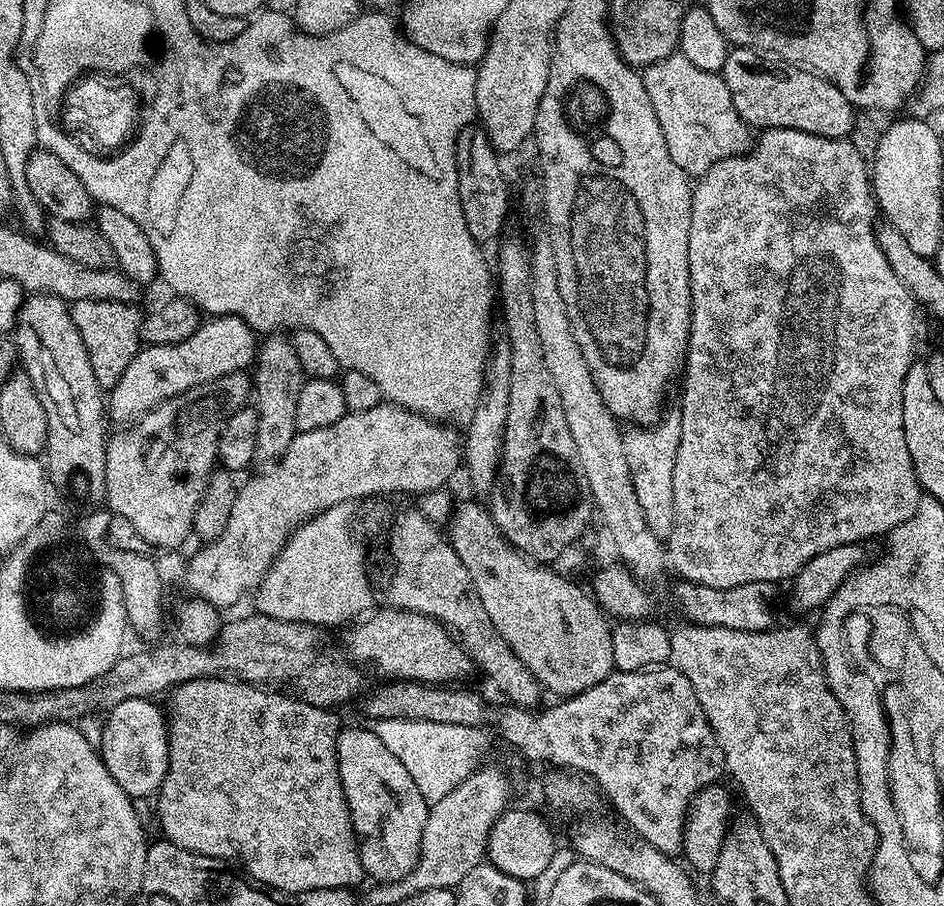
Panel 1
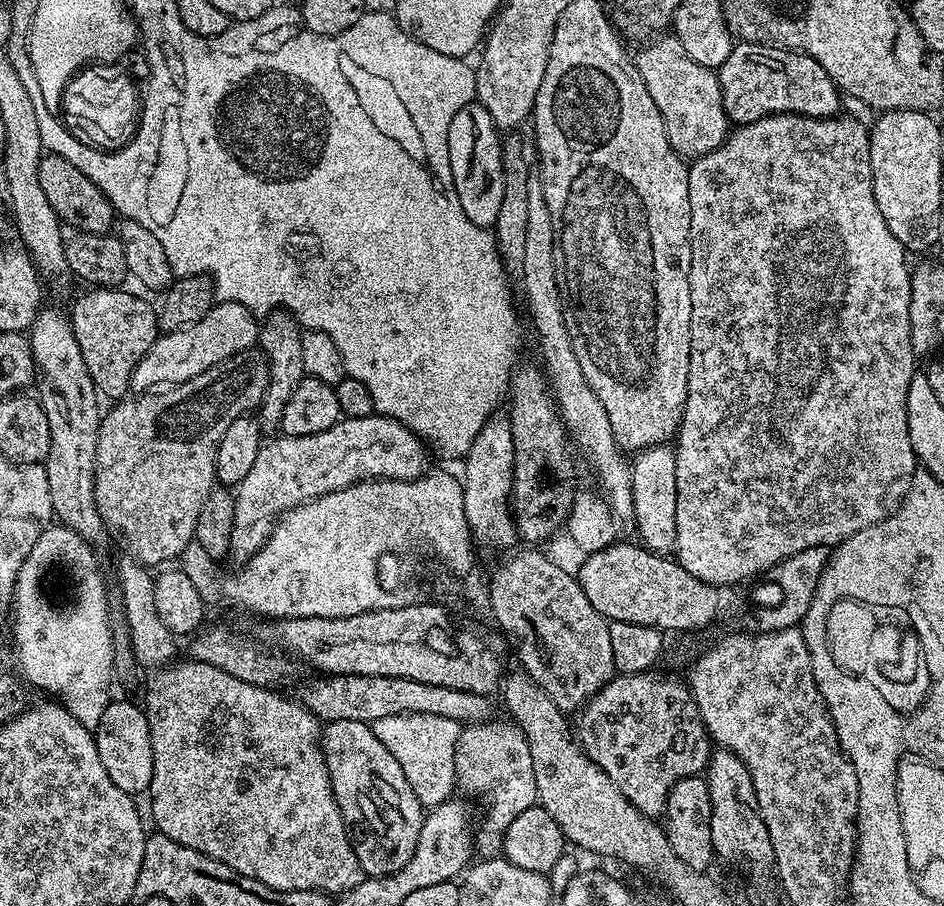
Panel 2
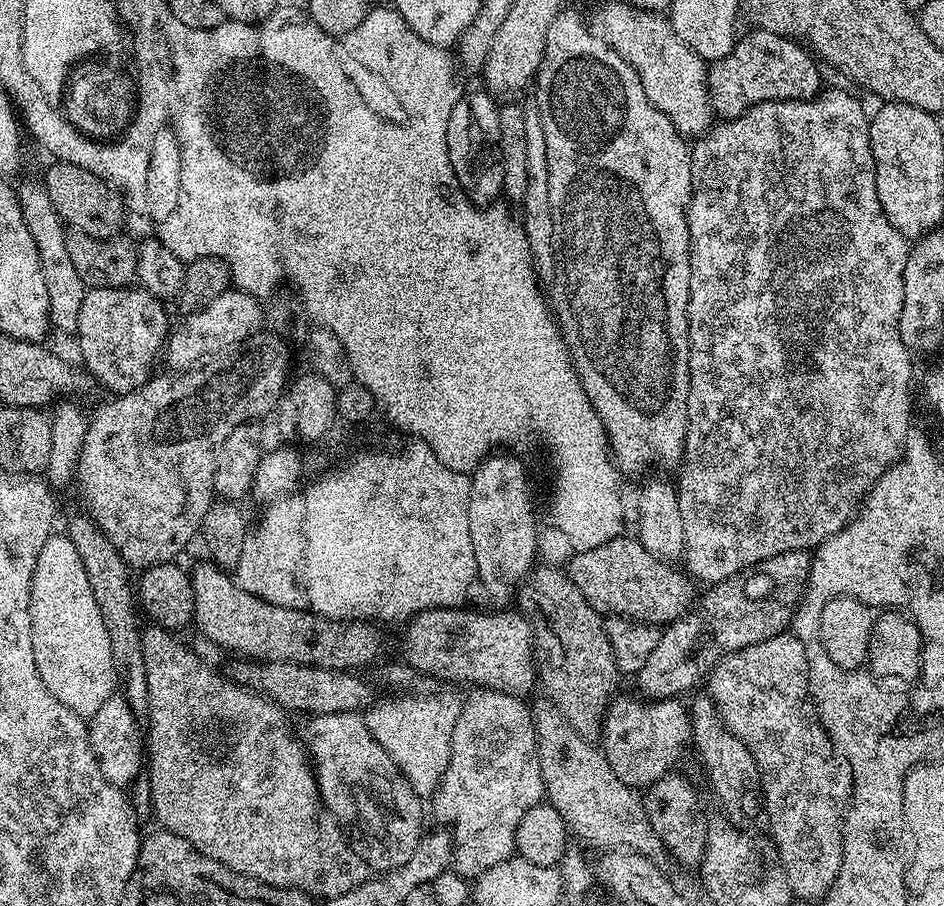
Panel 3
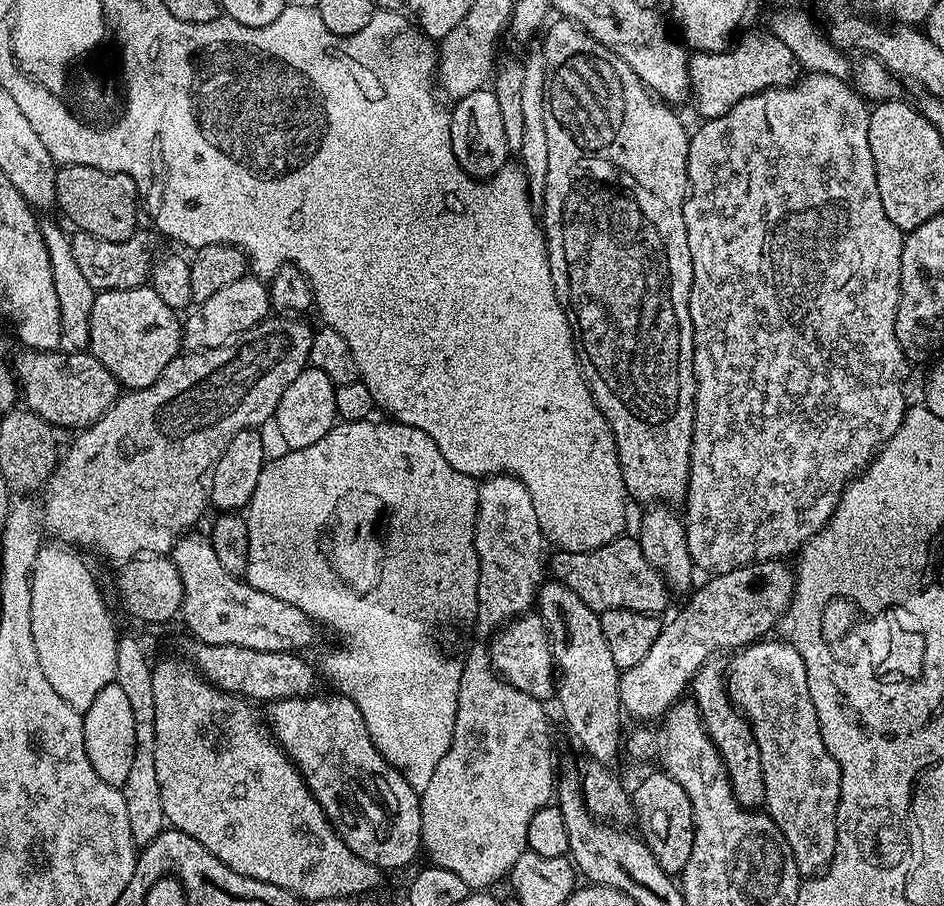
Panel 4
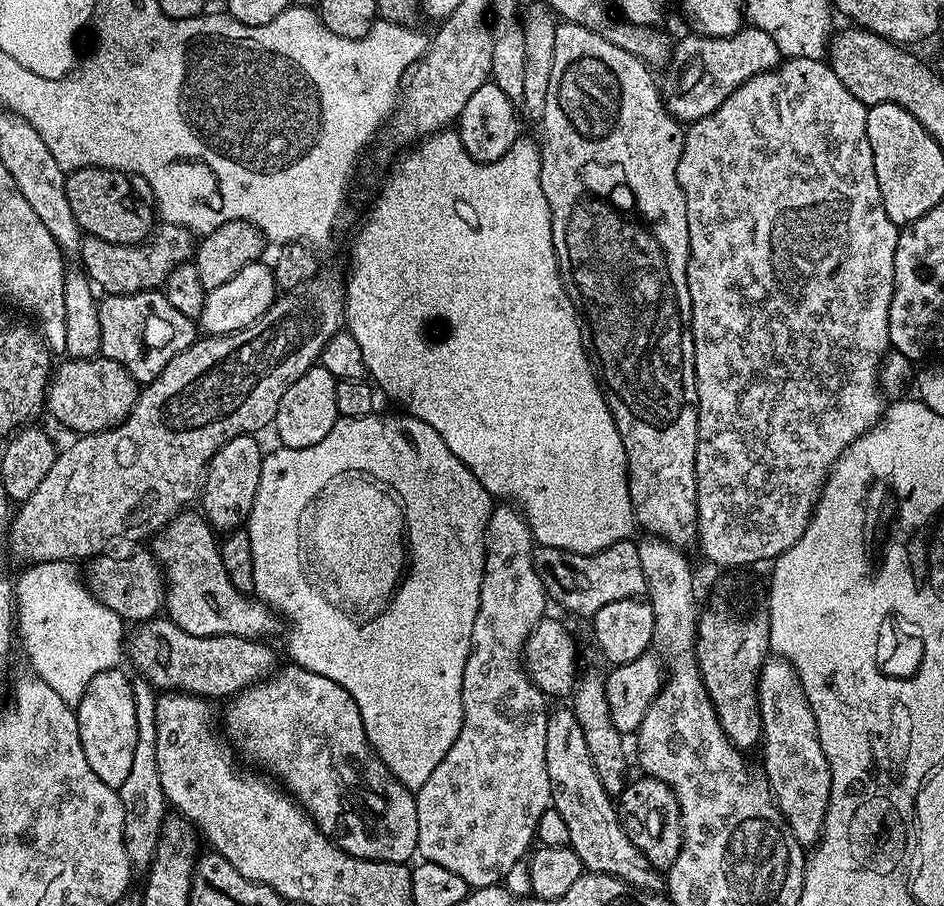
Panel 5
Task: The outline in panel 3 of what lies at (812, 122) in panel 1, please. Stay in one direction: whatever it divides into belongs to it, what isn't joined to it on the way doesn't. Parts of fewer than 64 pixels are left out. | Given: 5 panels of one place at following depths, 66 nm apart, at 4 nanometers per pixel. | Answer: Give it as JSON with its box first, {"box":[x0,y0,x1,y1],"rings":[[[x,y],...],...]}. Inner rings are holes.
{"box":[708,30,822,121],"rings":[[[752,30],[749,36],[741,35],[737,39],[734,50],[726,54],[726,58],[708,68],[713,113],[721,121],[733,120],[762,102],[811,100],[822,88],[819,67],[821,65],[803,43],[789,40],[787,36]]]}

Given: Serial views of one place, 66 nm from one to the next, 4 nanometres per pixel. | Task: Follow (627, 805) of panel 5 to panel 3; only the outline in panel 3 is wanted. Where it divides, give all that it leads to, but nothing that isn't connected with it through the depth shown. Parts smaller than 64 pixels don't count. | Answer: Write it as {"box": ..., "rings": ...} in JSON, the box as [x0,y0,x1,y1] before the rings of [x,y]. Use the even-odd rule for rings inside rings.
{"box":[643,770,710,869],"rings":[[[673,770],[659,782],[647,789],[643,797],[644,809],[650,818],[650,826],[654,826],[654,834],[662,838],[669,857],[681,864],[681,869],[699,869],[706,854],[708,829],[710,820],[704,817],[704,804],[696,793],[696,788],[684,776],[679,776],[679,771]]]}

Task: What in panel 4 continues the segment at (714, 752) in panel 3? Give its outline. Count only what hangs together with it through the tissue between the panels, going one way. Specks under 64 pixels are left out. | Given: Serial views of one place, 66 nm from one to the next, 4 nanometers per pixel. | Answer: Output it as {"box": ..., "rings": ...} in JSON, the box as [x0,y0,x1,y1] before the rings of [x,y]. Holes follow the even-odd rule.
{"box":[690,658,764,809],"rings":[[[713,658],[704,663],[698,670],[698,674],[693,678],[690,685],[690,699],[700,711],[700,721],[704,724],[706,734],[710,742],[718,750],[718,754],[724,763],[724,769],[728,775],[728,781],[732,787],[732,793],[738,803],[744,808],[757,809],[764,803],[764,779],[762,778],[762,754],[758,754],[758,742],[754,738],[752,728],[748,724],[748,719],[741,716],[732,699],[728,697],[728,685],[726,683],[726,668],[723,663],[719,664],[719,659]]]}

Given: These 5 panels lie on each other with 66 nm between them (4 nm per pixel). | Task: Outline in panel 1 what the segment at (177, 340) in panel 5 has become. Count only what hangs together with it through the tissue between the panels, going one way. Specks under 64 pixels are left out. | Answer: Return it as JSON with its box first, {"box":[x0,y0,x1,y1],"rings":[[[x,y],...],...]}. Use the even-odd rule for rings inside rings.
{"box":[70,300,142,390],"rings":[[[101,300],[74,302],[70,307],[74,326],[78,326],[78,334],[82,334],[82,346],[86,346],[86,354],[90,354],[94,378],[98,378],[100,388],[110,390],[142,347],[142,312],[130,304]]]}

